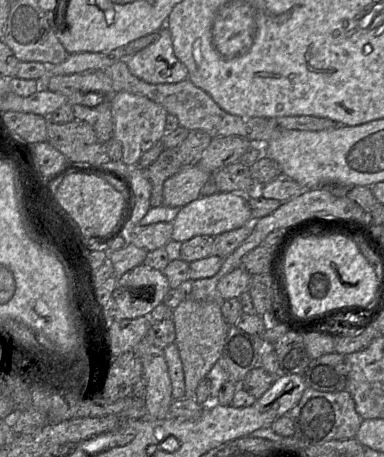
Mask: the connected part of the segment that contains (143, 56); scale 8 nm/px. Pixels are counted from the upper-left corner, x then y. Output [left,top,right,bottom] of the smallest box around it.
[126,26,188,83]

